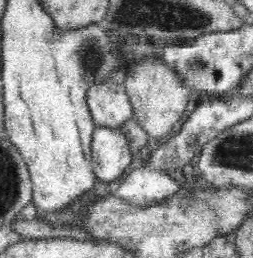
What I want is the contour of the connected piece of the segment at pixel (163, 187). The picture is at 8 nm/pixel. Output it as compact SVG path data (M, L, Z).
M137 167L121 181L117 195L132 204L154 206L171 201L181 193L181 187L167 172Z

